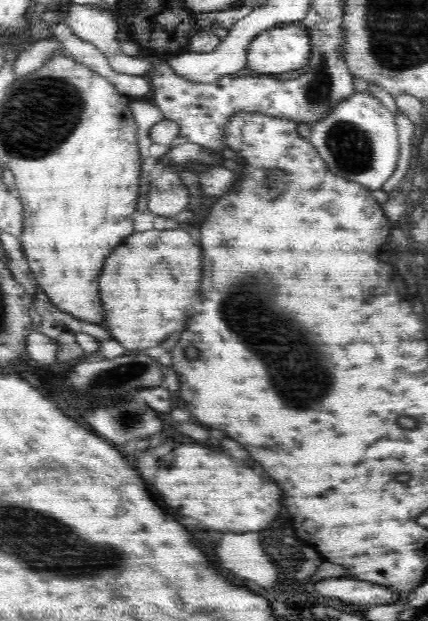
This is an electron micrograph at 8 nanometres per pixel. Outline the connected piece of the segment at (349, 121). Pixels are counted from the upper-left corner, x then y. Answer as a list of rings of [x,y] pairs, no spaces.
[[[355,92],[335,104],[333,112],[311,128],[310,143],[331,174],[379,190],[391,178],[399,162],[399,139],[395,117],[371,93]]]

